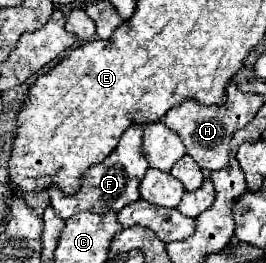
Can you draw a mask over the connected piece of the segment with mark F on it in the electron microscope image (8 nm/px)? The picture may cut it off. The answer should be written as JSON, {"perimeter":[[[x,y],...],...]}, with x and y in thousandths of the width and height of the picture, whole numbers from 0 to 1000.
{"perimeter":[[[530,471],[485,479],[455,510],[432,570],[380,624],[350,624],[342,639],[320,646],[312,692],[282,738],[244,738],[207,700],[192,700],[177,722],[184,722],[184,760],[192,760],[192,783],[207,791],[207,806],[237,837],[252,837],[252,829],[267,829],[312,798],[402,806],[402,798],[432,791],[432,806],[447,806],[470,776],[508,768],[523,753],[523,692],[545,669],[545,646],[560,639],[553,593],[538,601],[538,532],[530,525],[538,525],[530,517]]]}

